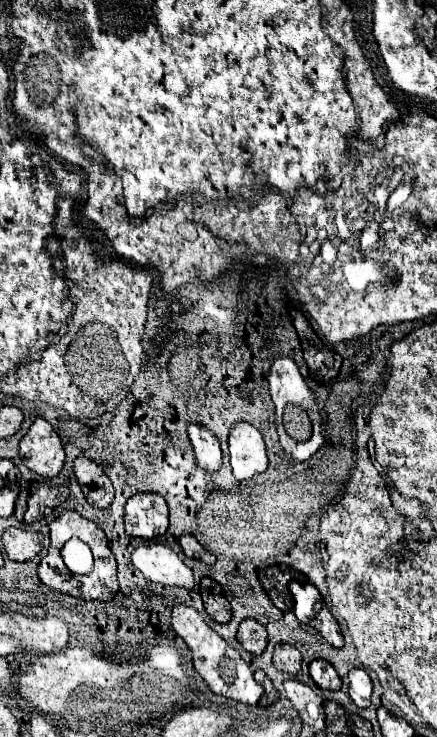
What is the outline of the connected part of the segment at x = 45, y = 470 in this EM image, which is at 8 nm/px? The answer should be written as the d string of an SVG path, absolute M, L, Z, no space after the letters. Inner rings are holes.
M36 418L30 430L20 440L20 458L24 464L44 476L56 478L64 466L64 448L58 434L44 418Z

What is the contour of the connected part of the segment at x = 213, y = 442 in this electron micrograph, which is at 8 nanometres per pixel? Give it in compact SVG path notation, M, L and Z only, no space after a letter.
M190 424L188 434L196 456L196 466L206 472L218 470L222 464L222 452L216 436L206 426L200 424Z

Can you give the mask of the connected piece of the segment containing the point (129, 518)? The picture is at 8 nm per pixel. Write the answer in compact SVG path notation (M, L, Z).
M152 492L134 494L124 508L124 530L132 538L154 538L168 530L166 500Z

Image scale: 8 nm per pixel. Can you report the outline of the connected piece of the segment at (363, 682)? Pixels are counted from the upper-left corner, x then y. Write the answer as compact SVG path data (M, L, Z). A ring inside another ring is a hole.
M354 668L348 674L350 680L350 698L358 708L370 706L370 694L372 694L372 680L364 668Z

